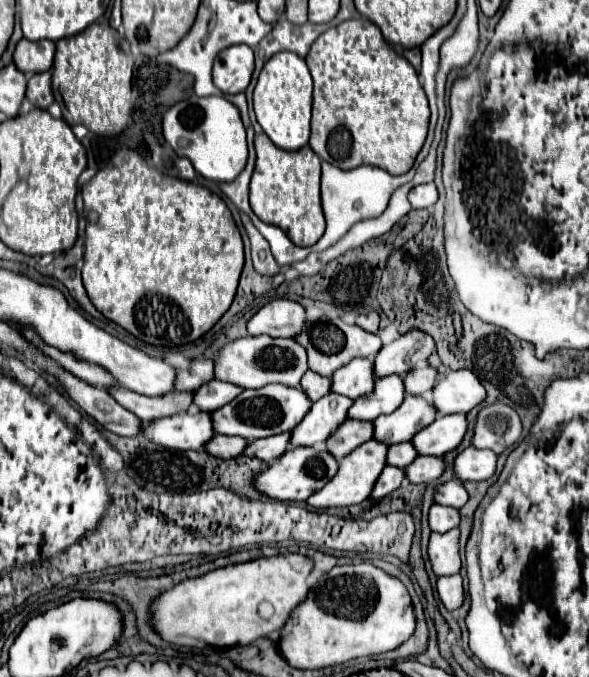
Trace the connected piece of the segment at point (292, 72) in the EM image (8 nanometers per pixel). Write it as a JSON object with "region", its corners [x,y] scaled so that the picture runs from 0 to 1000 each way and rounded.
{"region":[[[477,77],[457,86],[447,97],[433,136],[430,136],[430,162],[447,195],[460,210],[477,222],[508,222],[525,210],[525,180],[528,180],[528,109],[518,89],[497,77]]]}

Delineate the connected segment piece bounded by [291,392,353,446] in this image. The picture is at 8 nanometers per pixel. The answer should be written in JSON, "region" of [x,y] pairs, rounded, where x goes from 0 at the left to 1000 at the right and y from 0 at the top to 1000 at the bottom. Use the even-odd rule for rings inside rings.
{"region":[[[555,582],[552,588],[531,597],[531,606],[508,623],[504,635],[497,635],[494,659],[535,659],[552,653],[576,629],[589,620],[589,606],[599,591],[579,582]]]}

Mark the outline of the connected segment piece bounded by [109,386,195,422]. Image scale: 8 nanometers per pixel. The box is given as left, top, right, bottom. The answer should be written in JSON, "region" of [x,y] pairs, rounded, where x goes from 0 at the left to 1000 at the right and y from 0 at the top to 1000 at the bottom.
{"region":[[[199,570],[199,576],[185,576],[185,582],[205,600],[212,600],[226,612],[233,612],[233,617],[239,617],[243,623],[260,623],[267,617],[317,609],[328,597],[331,579],[290,579],[290,582],[280,582],[280,585],[253,588],[253,585],[243,585],[243,582],[233,582],[233,579],[222,579],[222,576]]]}

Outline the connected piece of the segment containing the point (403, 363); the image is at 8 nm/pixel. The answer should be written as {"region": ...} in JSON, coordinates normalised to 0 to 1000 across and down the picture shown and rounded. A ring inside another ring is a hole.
{"region":[[[698,487],[684,493],[677,502],[654,508],[637,526],[640,555],[650,558],[660,552],[691,552],[705,538],[705,520],[715,517],[718,508],[722,514],[735,517],[735,499],[715,487]],[[691,529],[694,529],[694,538],[691,538]]]}

